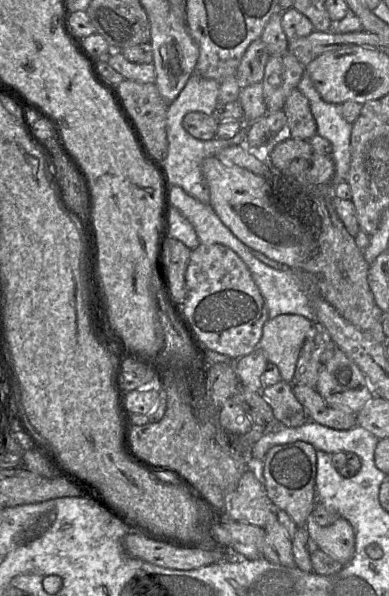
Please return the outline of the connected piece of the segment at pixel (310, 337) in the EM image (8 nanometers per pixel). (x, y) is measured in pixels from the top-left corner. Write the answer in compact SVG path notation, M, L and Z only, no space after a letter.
M313 322L302 345L296 364L295 373L290 383L315 388L322 366L322 355L327 350L337 347L327 331L318 322Z

